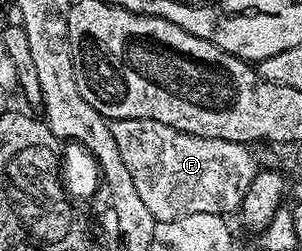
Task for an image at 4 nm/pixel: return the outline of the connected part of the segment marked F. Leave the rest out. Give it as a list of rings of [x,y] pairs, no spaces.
[[[125,118],[109,121],[108,127],[118,144],[122,164],[134,180],[142,204],[150,208],[157,222],[178,220],[198,212],[228,216],[239,211],[246,188],[258,173],[256,158],[243,142],[214,140],[170,128],[158,120]]]

